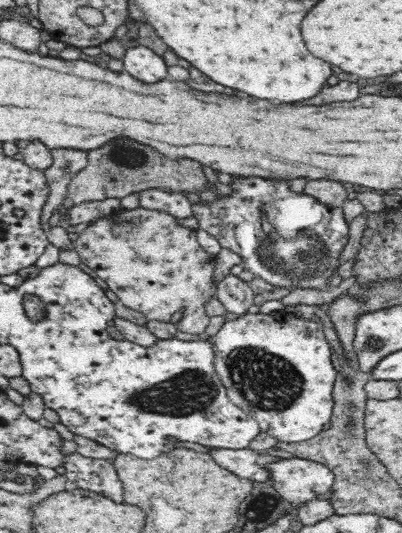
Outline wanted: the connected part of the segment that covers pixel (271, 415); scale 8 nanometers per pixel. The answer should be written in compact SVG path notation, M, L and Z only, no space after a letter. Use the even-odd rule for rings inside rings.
M255 313L240 315L239 318L227 321L219 329L218 333L213 337L214 343L214 367L215 372L219 375L221 383L226 390L226 396L231 399L233 404L236 404L243 412L253 417L258 425L259 429L269 435L273 436L276 441L282 441L283 443L297 443L302 441L309 441L313 439L317 434L320 434L323 430L323 426L329 423L331 418L331 410L333 410L333 382L335 382L335 376L337 372L333 365L331 365L331 347L326 341L325 335L321 331L321 323L319 320L316 322L303 321L303 319L288 315L284 313Z

